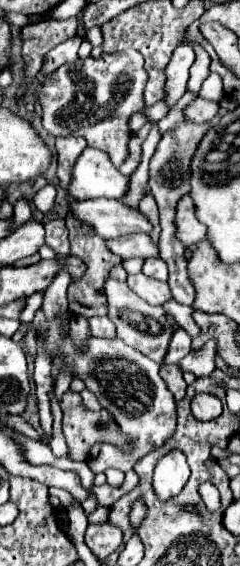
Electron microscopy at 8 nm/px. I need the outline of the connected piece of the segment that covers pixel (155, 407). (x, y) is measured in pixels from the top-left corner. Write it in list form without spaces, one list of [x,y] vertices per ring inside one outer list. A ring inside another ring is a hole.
[[[61,270],[61,274],[53,278],[51,286],[45,292],[43,312],[47,314],[47,320],[49,320],[45,344],[51,354],[57,354],[57,348],[61,348],[67,354],[65,362],[73,364],[73,376],[81,376],[85,380],[87,388],[91,392],[95,392],[101,406],[107,408],[115,416],[115,422],[119,424],[119,428],[133,438],[135,450],[131,450],[131,454],[121,454],[111,444],[99,444],[97,448],[93,448],[93,454],[89,456],[89,468],[93,472],[105,472],[107,468],[119,468],[119,470],[127,472],[135,466],[135,462],[139,458],[143,458],[143,454],[149,454],[149,450],[163,446],[175,432],[175,422],[177,422],[175,398],[167,390],[163,378],[159,376],[161,366],[157,362],[151,362],[151,358],[139,354],[135,348],[127,346],[119,338],[115,338],[115,340],[91,338],[85,354],[75,350],[69,336],[63,338],[63,328],[61,328],[61,324],[55,322],[55,316],[67,308],[65,294],[67,294],[69,282],[71,282],[71,276],[67,274],[67,270]]]

